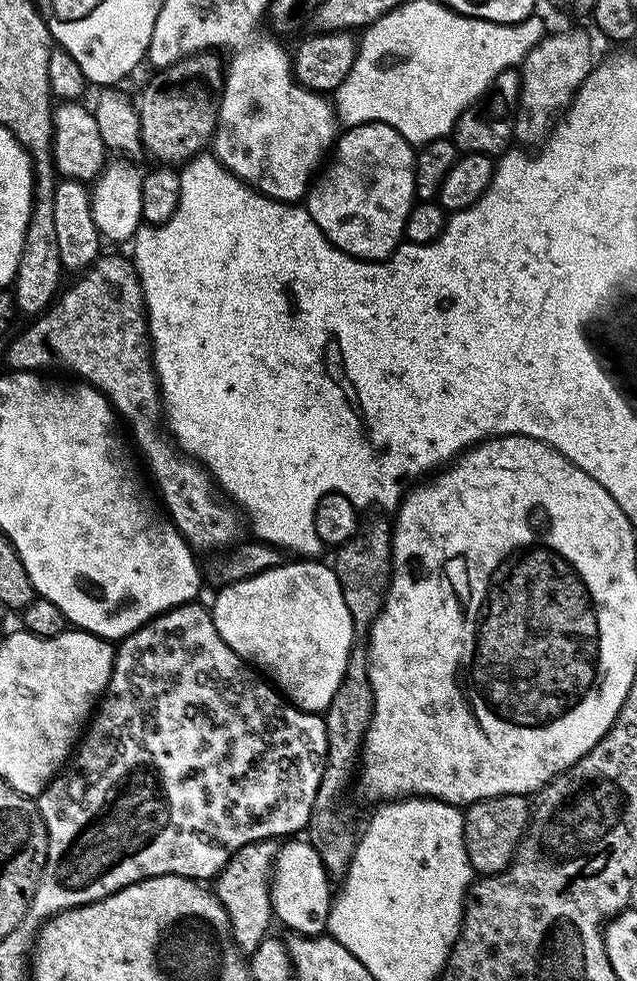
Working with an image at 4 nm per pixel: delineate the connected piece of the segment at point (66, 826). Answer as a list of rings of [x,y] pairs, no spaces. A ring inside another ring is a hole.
[[[200,602],[179,604],[178,607],[172,608],[169,612],[163,612],[161,616],[155,616],[155,618],[149,620],[144,627],[139,628],[138,631],[132,632],[129,636],[126,636],[123,640],[119,641],[118,647],[116,648],[116,660],[112,663],[112,677],[108,679],[106,695],[99,701],[98,711],[95,713],[94,719],[91,721],[90,727],[87,729],[86,735],[82,740],[82,747],[79,749],[79,752],[81,751],[81,760],[78,761],[76,765],[73,763],[71,766],[65,767],[62,774],[57,776],[39,796],[35,797],[36,805],[40,808],[42,818],[48,827],[48,861],[46,862],[48,876],[60,876],[60,896],[68,896],[68,905],[71,908],[72,900],[83,900],[85,904],[91,904],[93,900],[105,900],[107,896],[112,896],[116,892],[122,891],[126,886],[137,884],[139,880],[148,880],[151,876],[186,876],[197,882],[211,881],[213,878],[220,875],[220,869],[228,863],[228,857],[233,856],[242,846],[253,844],[256,840],[271,840],[273,838],[281,838],[280,836],[288,838],[293,834],[303,833],[305,829],[307,829],[308,820],[312,816],[312,810],[316,803],[316,792],[320,788],[320,779],[324,773],[326,757],[328,755],[328,725],[325,717],[315,712],[304,712],[302,709],[296,707],[295,704],[285,699],[285,697],[281,695],[281,693],[277,691],[277,689],[273,687],[273,685],[269,683],[259,671],[253,670],[247,663],[236,662],[240,664],[222,664],[220,666],[216,664],[208,665],[207,660],[220,660],[223,656],[226,656],[224,643],[218,634],[218,630],[214,626],[211,611],[209,611],[205,605],[203,608],[203,606],[200,605]],[[172,650],[174,650],[174,654],[184,654],[184,652],[186,652],[186,654],[188,654],[186,658],[190,658],[190,660],[174,660],[176,664],[180,664],[180,662],[188,664],[188,666],[182,666],[182,672],[186,672],[188,676],[192,676],[192,674],[200,674],[200,676],[194,676],[194,692],[192,692],[190,696],[188,696],[186,692],[176,694],[176,702],[172,702],[172,670],[178,668],[178,672],[180,672],[180,666],[172,666]]]

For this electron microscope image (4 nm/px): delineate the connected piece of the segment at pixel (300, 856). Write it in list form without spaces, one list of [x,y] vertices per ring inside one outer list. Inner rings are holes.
[[[292,838],[276,853],[276,862],[270,877],[272,914],[292,932],[301,932],[305,938],[319,937],[327,929],[333,897],[328,897],[330,873],[324,868],[320,855],[304,838]]]

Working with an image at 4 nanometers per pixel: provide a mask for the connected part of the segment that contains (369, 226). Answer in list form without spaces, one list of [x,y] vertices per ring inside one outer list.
[[[353,124],[339,133],[331,156],[333,164],[325,167],[308,189],[310,218],[347,256],[373,262],[388,259],[402,243],[404,223],[417,199],[413,145],[390,125]]]

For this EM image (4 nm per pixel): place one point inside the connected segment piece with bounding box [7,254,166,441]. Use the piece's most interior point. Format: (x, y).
(97, 328)

